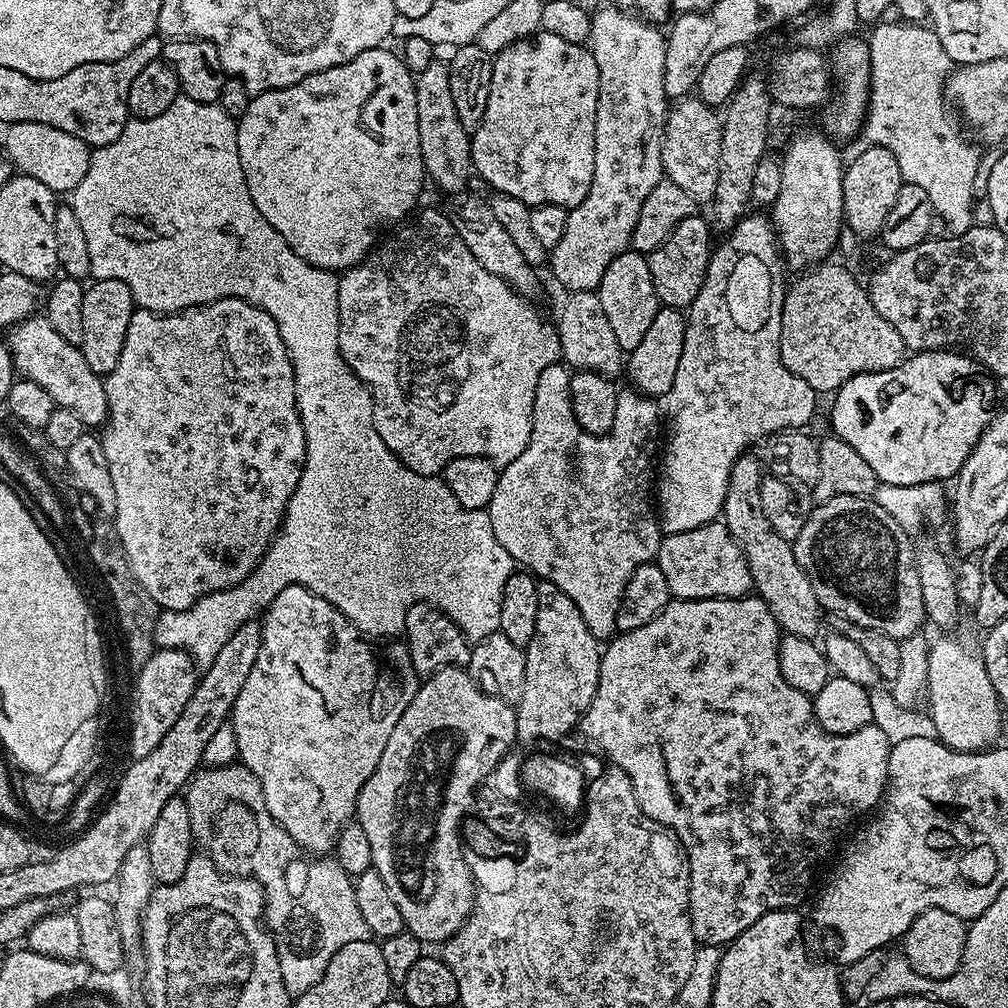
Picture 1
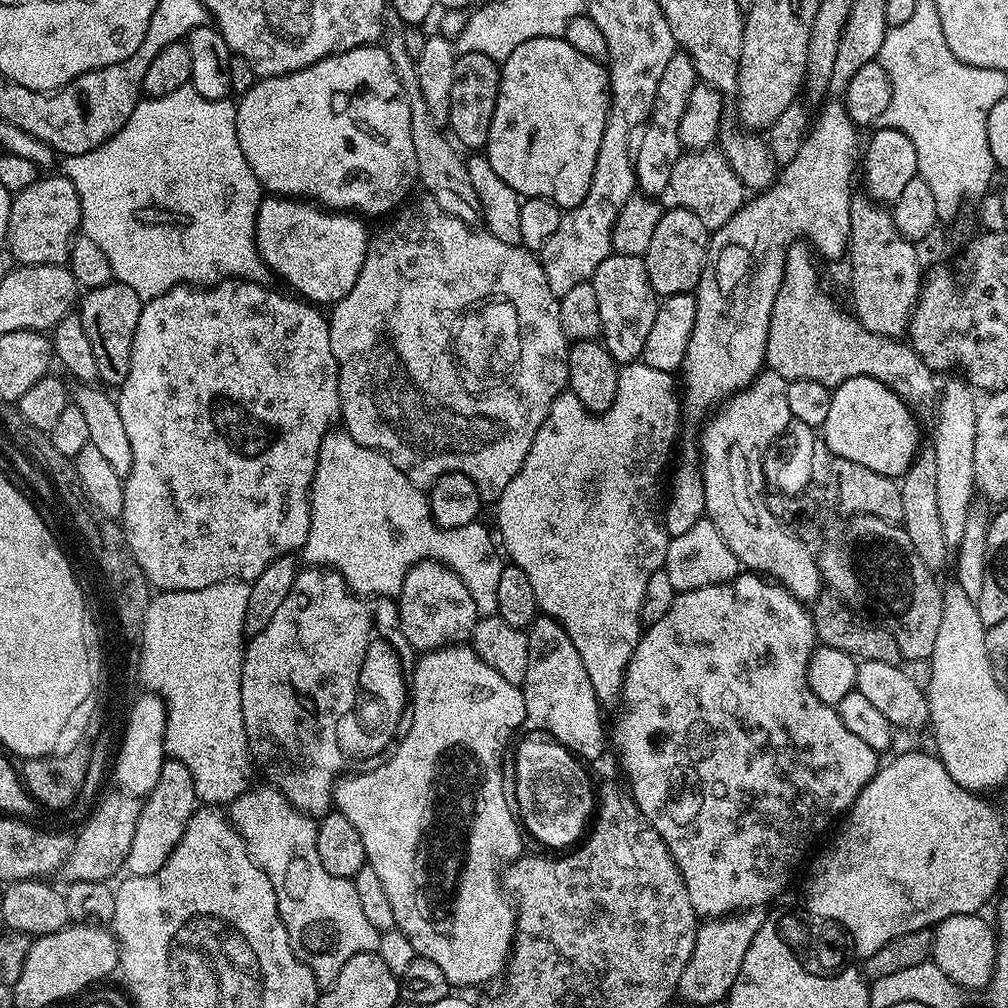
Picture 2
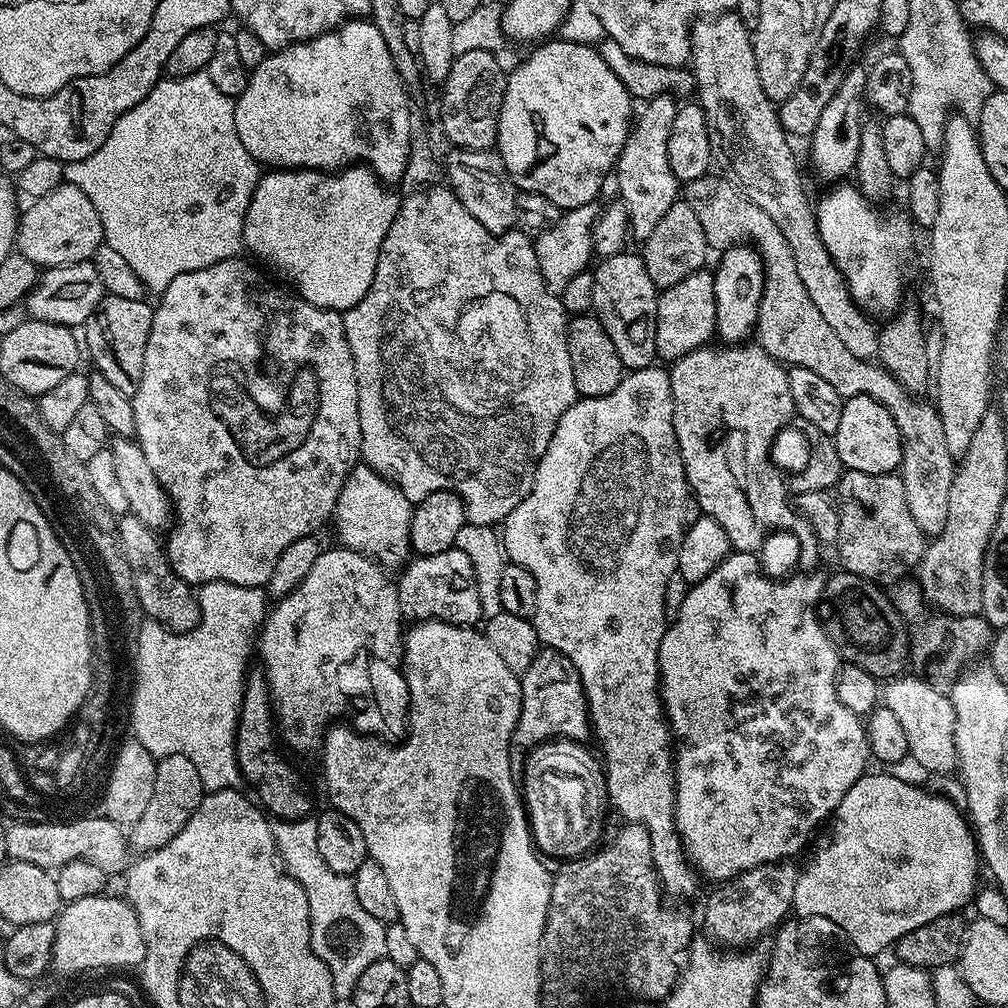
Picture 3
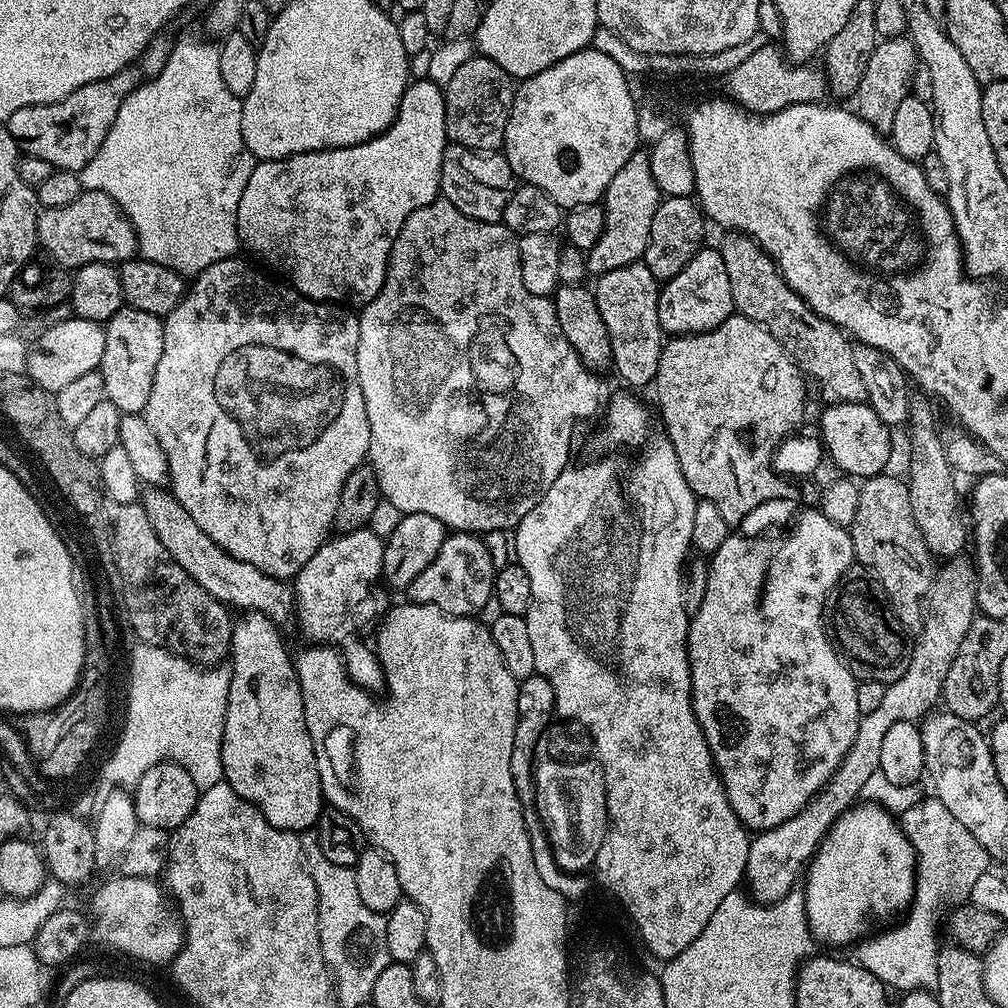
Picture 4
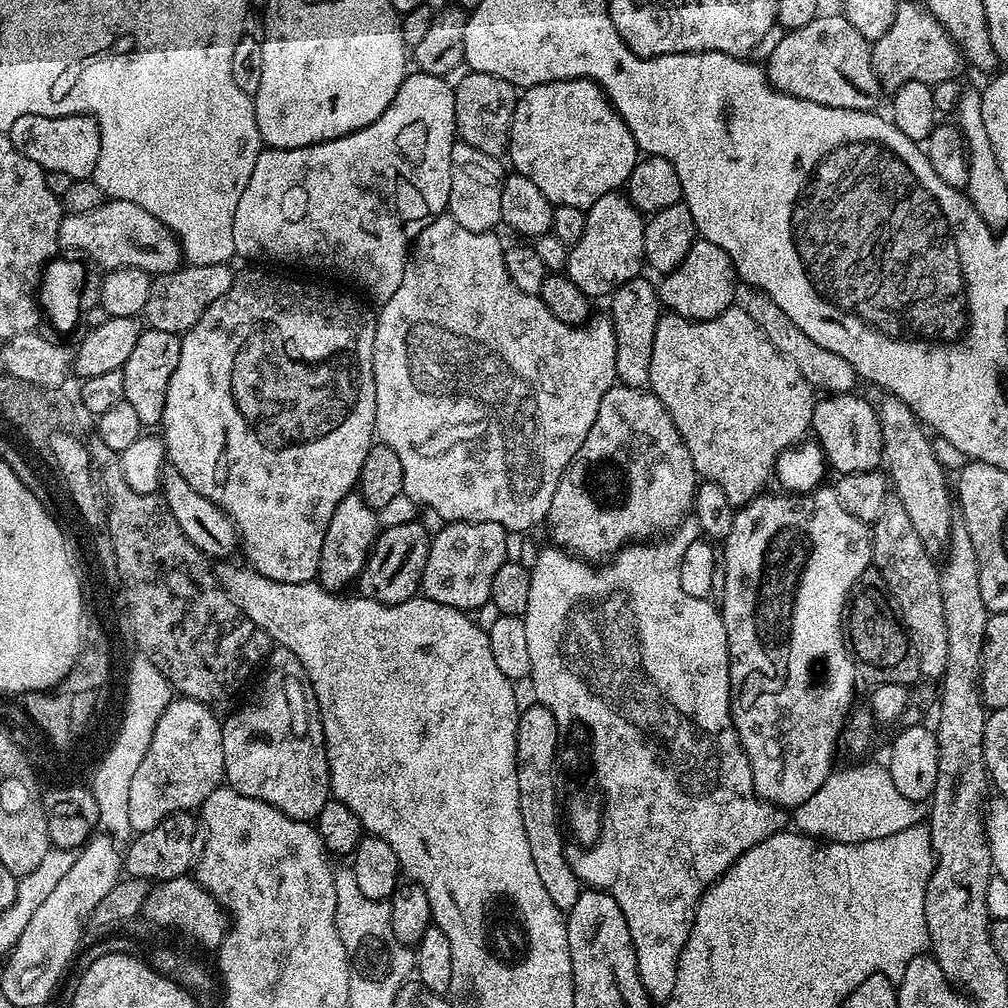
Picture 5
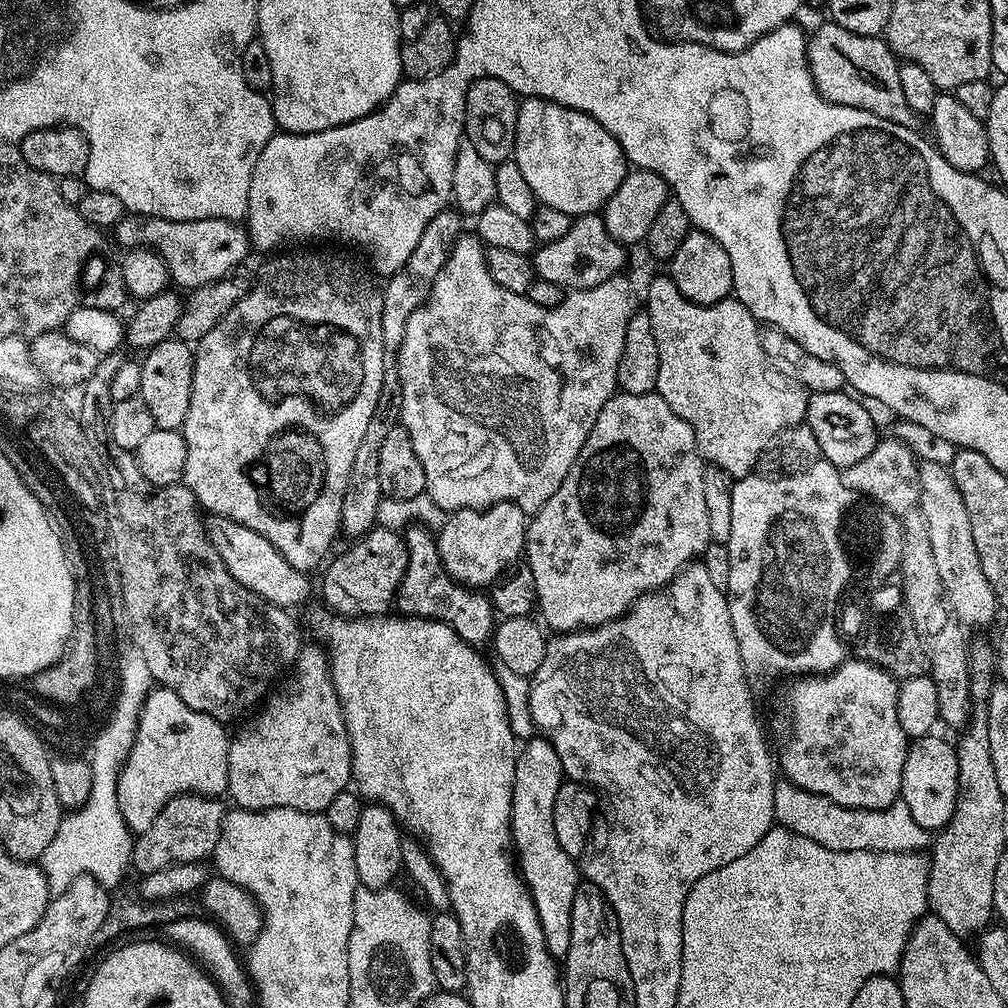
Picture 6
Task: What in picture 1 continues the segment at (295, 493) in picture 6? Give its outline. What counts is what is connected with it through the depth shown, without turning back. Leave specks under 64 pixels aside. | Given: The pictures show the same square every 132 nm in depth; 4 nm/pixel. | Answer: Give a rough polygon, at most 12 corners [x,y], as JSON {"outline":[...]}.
{"outline":[[137,307],[100,441],[166,612],[241,584],[304,469],[274,318]]}

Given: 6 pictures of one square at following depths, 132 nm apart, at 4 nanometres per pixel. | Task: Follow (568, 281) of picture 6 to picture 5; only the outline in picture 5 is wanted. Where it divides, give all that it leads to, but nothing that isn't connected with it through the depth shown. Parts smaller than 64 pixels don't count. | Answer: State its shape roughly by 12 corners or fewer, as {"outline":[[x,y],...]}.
{"outline":[[623,191],[585,211],[566,275],[590,298],[637,279],[645,217]]}

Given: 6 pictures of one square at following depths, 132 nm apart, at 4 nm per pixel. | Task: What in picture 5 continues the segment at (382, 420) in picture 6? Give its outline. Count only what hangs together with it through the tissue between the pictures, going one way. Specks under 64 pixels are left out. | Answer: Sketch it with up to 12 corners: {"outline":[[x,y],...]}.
{"outline":[[349,492],[322,542],[318,582],[359,581],[381,531],[377,509]]}

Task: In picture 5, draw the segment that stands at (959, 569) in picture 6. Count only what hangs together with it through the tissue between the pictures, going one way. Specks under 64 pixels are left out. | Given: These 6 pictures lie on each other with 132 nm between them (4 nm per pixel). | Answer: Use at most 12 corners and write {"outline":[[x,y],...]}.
{"outline":[[878,404],[891,491],[926,550],[954,523],[949,473],[910,406]]}

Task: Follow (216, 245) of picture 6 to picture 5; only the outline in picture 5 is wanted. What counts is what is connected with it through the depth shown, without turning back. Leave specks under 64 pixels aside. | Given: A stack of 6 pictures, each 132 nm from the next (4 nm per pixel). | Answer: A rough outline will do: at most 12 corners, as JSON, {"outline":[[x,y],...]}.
{"outline":[[134,202],[65,215],[60,246],[104,270],[181,267],[180,242]]}

